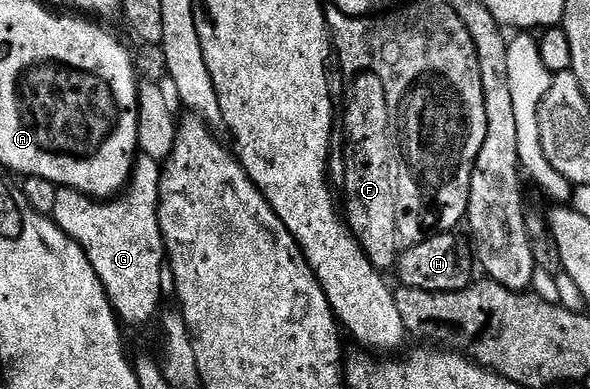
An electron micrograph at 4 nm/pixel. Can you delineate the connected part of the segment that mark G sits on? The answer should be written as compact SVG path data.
M140 153L138 157L136 157L135 167L131 169L130 182L127 183L125 189L118 196L110 200L96 200L87 197L87 195L82 194L81 192L66 188L60 189L59 195L57 196L57 204L55 205L55 212L53 215L56 224L58 224L58 226L60 226L74 242L81 244L81 248L89 256L89 264L93 264L93 272L97 272L101 284L109 296L111 307L113 307L116 315L118 315L126 325L128 322L131 326L143 326L155 313L157 313L156 315L160 313L159 301L163 298L163 274L165 278L165 247L163 245L163 237L161 236L161 224L159 223L159 189L161 188L162 175L161 163L157 160L153 160L147 154Z

